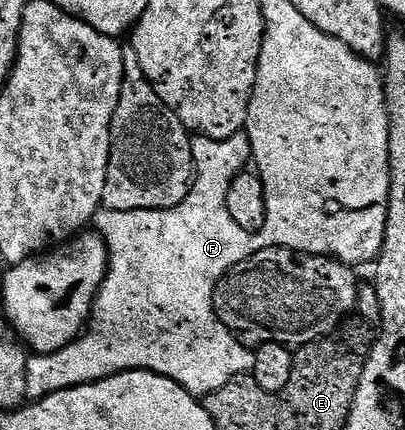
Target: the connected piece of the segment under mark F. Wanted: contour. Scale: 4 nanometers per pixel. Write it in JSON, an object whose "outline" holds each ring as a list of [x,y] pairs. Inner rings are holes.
{"outline":[[[307,24],[302,26],[303,28],[271,28],[266,27],[263,33],[263,44],[261,50],[261,57],[258,59],[257,66],[257,78],[255,79],[255,85],[253,86],[253,94],[251,95],[251,101],[249,102],[249,110],[247,111],[247,123],[245,125],[245,131],[234,132],[232,136],[226,136],[223,140],[214,140],[208,136],[196,135],[191,142],[191,149],[193,150],[193,162],[195,163],[195,174],[191,181],[191,188],[189,194],[177,205],[175,208],[158,208],[157,210],[109,210],[103,208],[95,215],[93,221],[94,231],[98,232],[103,237],[105,243],[107,243],[107,277],[103,279],[103,285],[99,287],[99,292],[95,295],[95,305],[91,307],[91,315],[82,331],[82,333],[76,336],[75,340],[71,344],[67,344],[61,350],[56,352],[44,352],[42,354],[35,354],[27,361],[27,394],[32,401],[45,398],[49,394],[54,392],[60,392],[66,388],[72,388],[78,384],[92,384],[94,380],[104,380],[110,376],[116,376],[122,372],[156,372],[162,376],[168,376],[173,382],[177,382],[182,386],[186,392],[190,392],[192,396],[196,398],[206,398],[209,394],[213,394],[217,390],[221,390],[221,386],[225,386],[233,378],[238,376],[246,376],[254,369],[255,366],[255,353],[249,347],[246,348],[242,344],[240,337],[236,333],[232,332],[230,328],[226,328],[220,321],[219,316],[215,312],[215,285],[219,283],[219,279],[228,272],[235,265],[239,265],[245,260],[245,258],[251,257],[255,253],[259,253],[263,249],[267,248],[296,248],[299,252],[308,252],[309,254],[317,254],[318,256],[331,256],[335,260],[341,260],[345,264],[352,266],[360,266],[359,264],[370,265],[372,262],[379,259],[379,251],[383,245],[383,239],[385,238],[385,218],[387,217],[387,207],[389,206],[389,118],[387,117],[387,107],[385,106],[385,94],[383,93],[383,78],[380,69],[376,67],[370,60],[364,60],[362,56],[358,56],[353,50],[349,50],[349,46],[345,46],[345,42],[341,42],[333,35],[325,34],[324,31],[317,30],[317,26]],[[251,156],[255,159],[253,164],[254,171],[258,172],[261,182],[263,183],[263,193],[265,194],[265,218],[263,223],[256,230],[247,229],[240,226],[240,224],[234,221],[232,214],[229,213],[229,206],[227,199],[229,198],[229,186],[233,182],[233,178],[238,172],[244,171],[248,167],[247,164],[251,160]]]}

